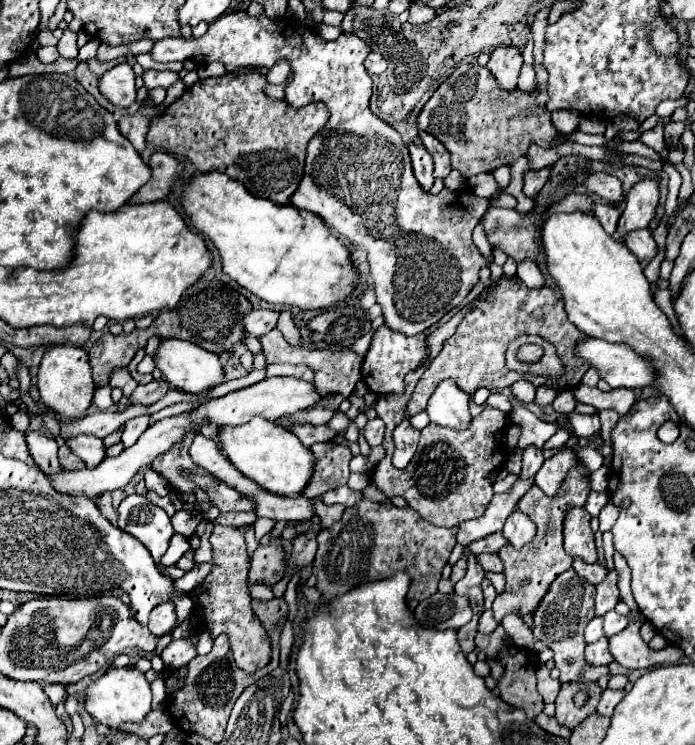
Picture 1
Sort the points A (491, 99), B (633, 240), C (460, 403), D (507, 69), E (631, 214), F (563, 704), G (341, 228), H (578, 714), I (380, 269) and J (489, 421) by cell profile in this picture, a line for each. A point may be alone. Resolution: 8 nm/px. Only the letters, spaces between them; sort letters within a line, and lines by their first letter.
A
B
C
D
E
F H
G I
J

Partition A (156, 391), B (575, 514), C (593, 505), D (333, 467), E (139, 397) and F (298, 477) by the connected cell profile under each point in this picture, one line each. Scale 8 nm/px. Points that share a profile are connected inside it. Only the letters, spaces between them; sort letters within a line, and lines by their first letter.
A E
B
C
D
F

